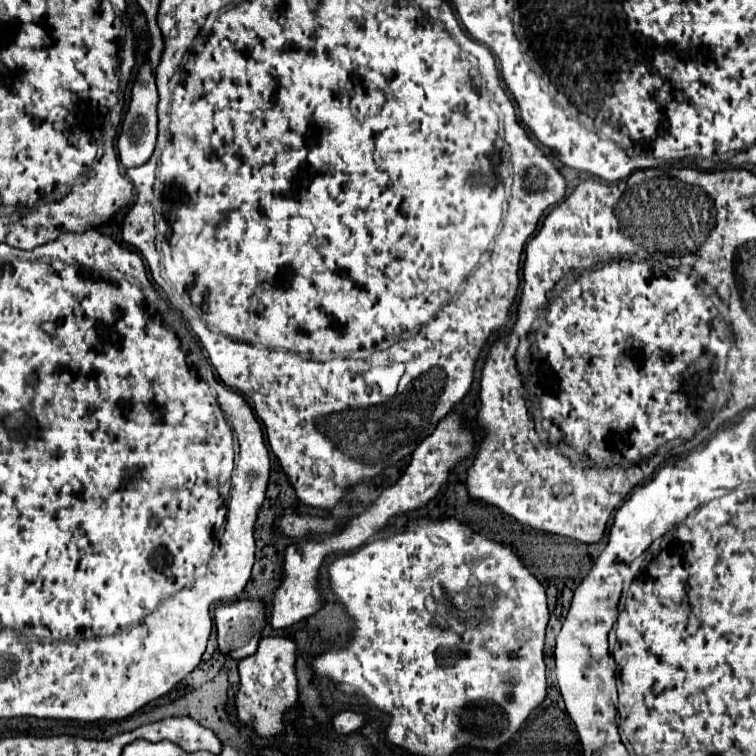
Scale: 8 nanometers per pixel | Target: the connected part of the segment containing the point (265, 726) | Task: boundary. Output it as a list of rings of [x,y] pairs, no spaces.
[[[269,636],[259,642],[255,654],[239,660],[241,684],[235,694],[237,716],[241,722],[253,726],[257,734],[273,738],[283,732],[283,712],[297,706],[297,678],[295,678],[295,642],[283,636]]]

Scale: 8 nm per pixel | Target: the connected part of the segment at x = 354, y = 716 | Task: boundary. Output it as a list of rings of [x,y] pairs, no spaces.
[[[343,710],[343,712],[337,712],[337,714],[331,716],[329,726],[337,734],[349,734],[349,732],[361,728],[363,722],[365,722],[363,714],[357,714],[357,712],[351,712],[351,710]]]

